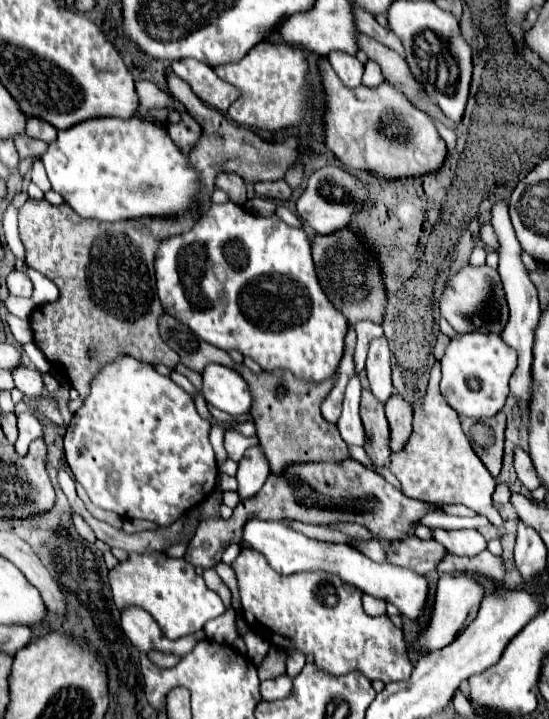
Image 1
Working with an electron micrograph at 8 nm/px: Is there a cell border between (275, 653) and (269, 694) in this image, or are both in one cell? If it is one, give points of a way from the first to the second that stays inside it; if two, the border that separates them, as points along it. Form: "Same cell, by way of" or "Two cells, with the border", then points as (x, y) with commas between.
Two cells, with the border (260, 682), (279, 678), (280, 676), (283, 676), (286, 673)

